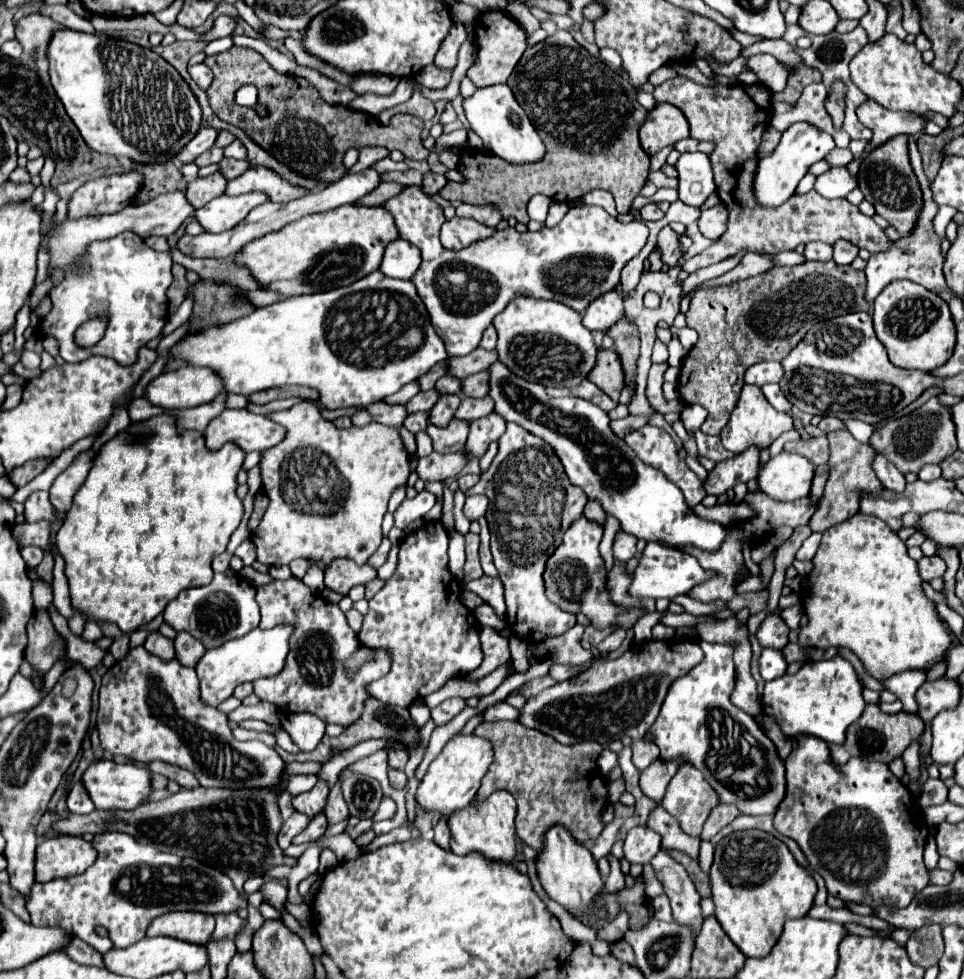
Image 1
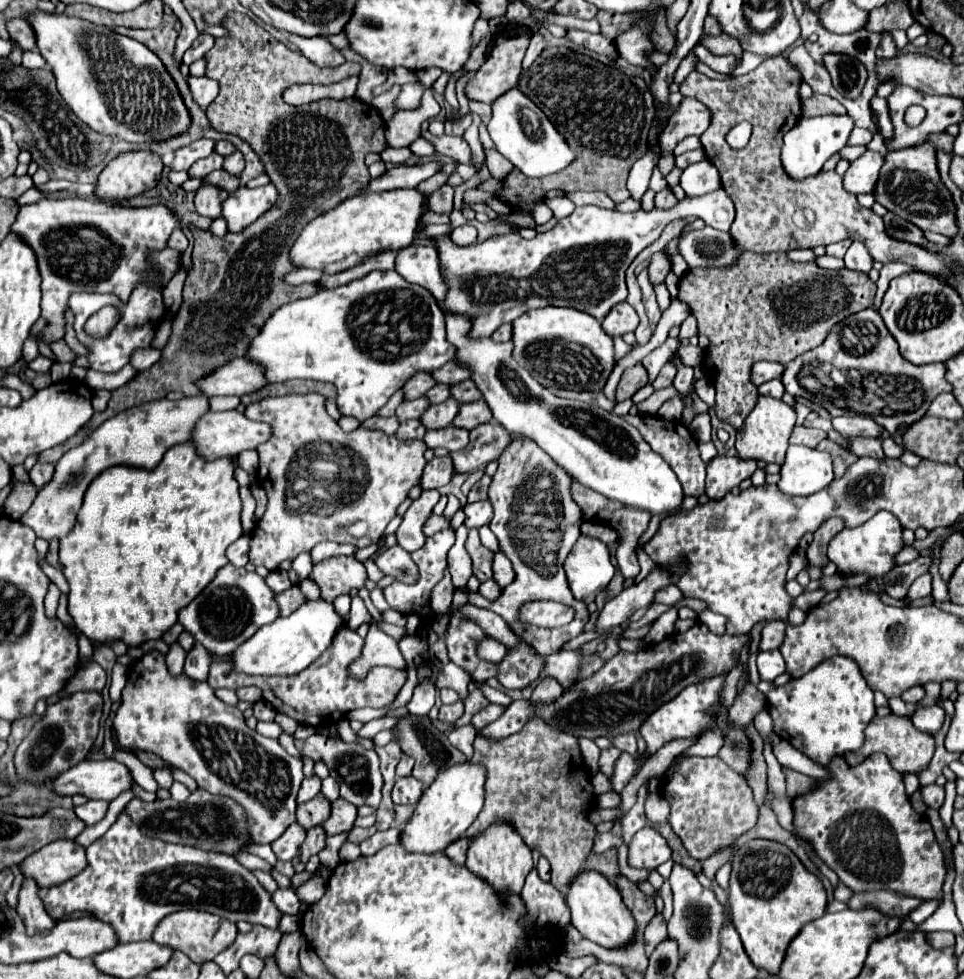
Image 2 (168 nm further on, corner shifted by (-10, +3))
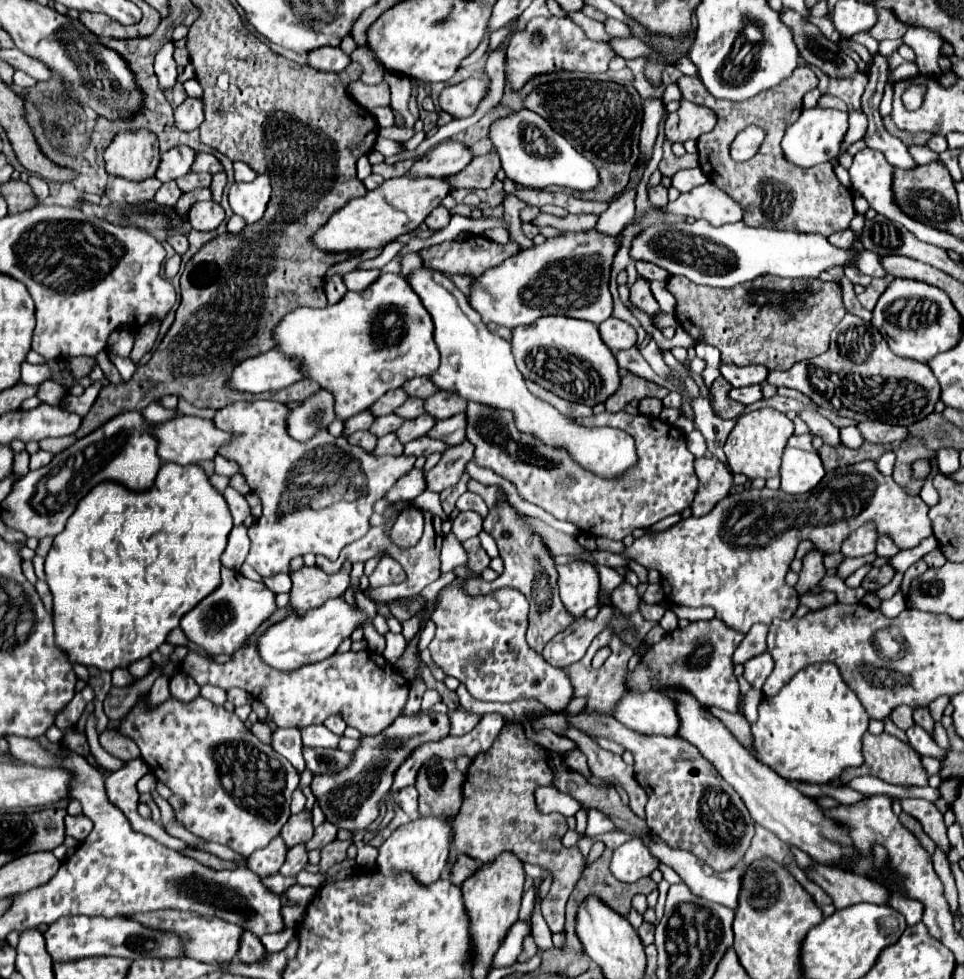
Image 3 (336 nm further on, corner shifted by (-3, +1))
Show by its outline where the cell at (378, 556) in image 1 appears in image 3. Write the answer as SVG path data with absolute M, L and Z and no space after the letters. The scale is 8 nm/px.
M382 557L374 573L370 575L370 587L382 587L382 585L392 585L402 581L406 581L406 571L392 557Z

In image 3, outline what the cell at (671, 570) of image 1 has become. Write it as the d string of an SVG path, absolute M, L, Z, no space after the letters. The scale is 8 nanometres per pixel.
M600 607L594 621L582 617L576 619L566 631L560 631L542 651L542 657L554 665L554 667L566 667L570 663L576 663L584 657L590 641L602 633L610 621L614 619L616 609L614 607Z

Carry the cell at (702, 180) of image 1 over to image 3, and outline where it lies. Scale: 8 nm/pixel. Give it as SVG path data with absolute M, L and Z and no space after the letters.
M700 167L682 169L682 171L678 171L678 173L672 177L672 185L674 185L680 193L692 191L694 187L704 185L706 181L708 181L708 177L706 177L706 173L704 173Z

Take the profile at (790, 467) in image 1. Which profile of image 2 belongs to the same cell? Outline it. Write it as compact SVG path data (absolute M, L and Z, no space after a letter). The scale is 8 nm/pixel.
M789 445L787 459L781 467L779 489L787 495L813 495L833 481L829 453Z

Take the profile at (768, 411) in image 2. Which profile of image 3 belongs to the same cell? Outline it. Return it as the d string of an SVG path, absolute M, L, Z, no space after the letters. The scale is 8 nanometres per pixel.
M764 407L764 409L752 411L752 413L740 415L736 427L732 429L732 433L724 445L728 467L734 473L748 475L750 479L776 477L780 471L782 451L792 433L794 433L794 423L784 413L780 413L772 407Z

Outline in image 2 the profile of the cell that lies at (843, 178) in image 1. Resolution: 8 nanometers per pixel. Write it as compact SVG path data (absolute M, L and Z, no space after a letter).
M865 151L859 159L855 159L849 171L843 177L843 185L849 193L871 193L877 185L879 169L883 165L883 155L875 151Z

